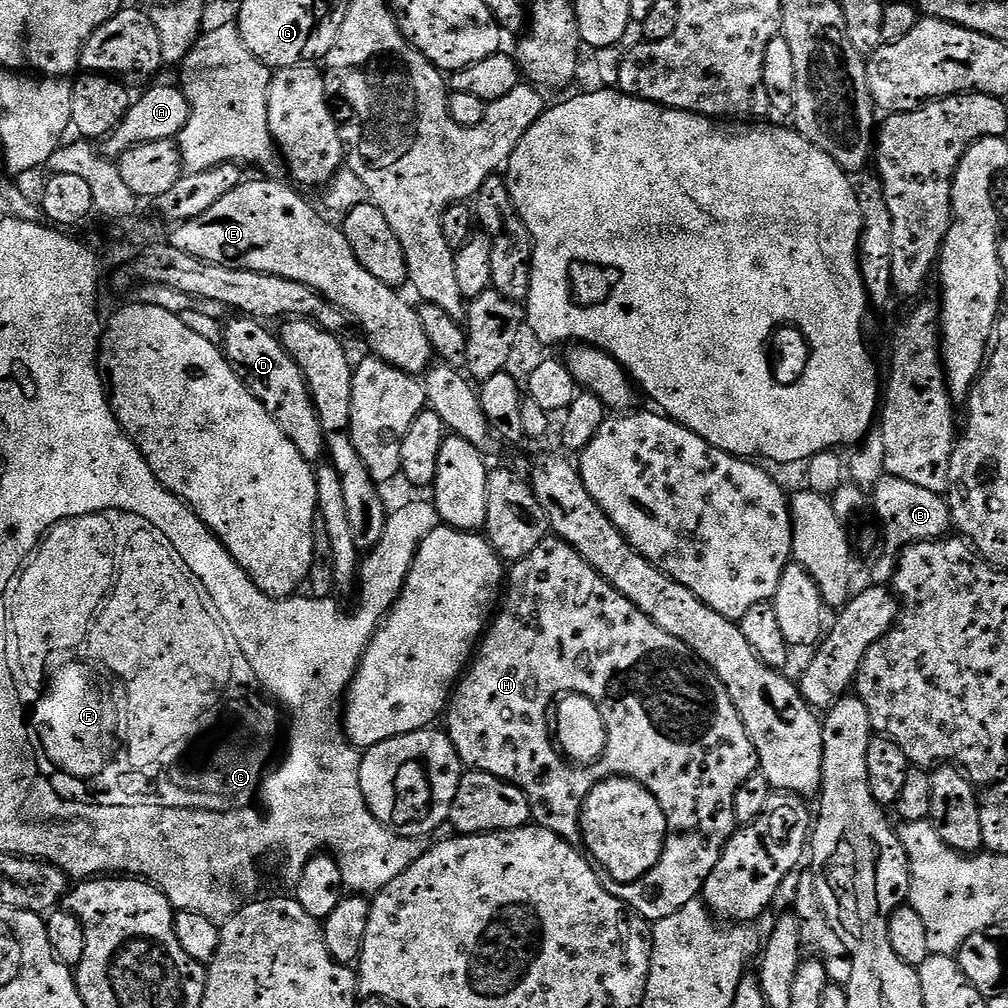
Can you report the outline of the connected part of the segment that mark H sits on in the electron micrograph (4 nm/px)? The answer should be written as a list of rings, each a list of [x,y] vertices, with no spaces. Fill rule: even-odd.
[[[555,538],[543,540],[534,550],[530,550],[530,554],[526,554],[526,558],[517,560],[511,565],[506,576],[506,591],[503,593],[502,603],[499,605],[494,619],[487,625],[470,667],[457,683],[450,697],[450,703],[446,709],[446,720],[447,716],[448,737],[450,742],[454,742],[460,763],[464,765],[465,769],[494,774],[494,778],[518,786],[518,790],[522,790],[522,794],[526,794],[526,798],[530,802],[532,820],[539,827],[558,834],[568,844],[579,845],[581,843],[580,815],[583,812],[583,802],[594,786],[598,786],[602,781],[612,777],[628,777],[640,783],[657,799],[659,806],[665,812],[668,823],[668,836],[665,838],[665,846],[657,865],[650,870],[648,875],[638,878],[632,884],[616,882],[606,871],[600,872],[602,886],[606,890],[610,890],[610,894],[614,894],[614,898],[626,902],[626,906],[630,906],[639,916],[643,916],[649,922],[670,918],[670,914],[678,914],[678,910],[682,910],[682,906],[686,906],[686,902],[697,899],[703,893],[706,878],[710,878],[714,866],[718,866],[718,858],[724,852],[728,840],[738,831],[734,796],[738,794],[742,784],[751,776],[757,775],[758,772],[754,742],[750,742],[750,734],[746,734],[746,726],[742,722],[726,686],[722,686],[720,679],[696,657],[696,653],[692,649],[687,648],[678,638],[674,638],[674,634],[666,634],[666,630],[662,630],[662,626],[654,626],[654,622],[650,622],[650,618],[646,618],[646,614],[642,614],[642,610],[638,610],[638,606],[634,606],[634,602],[630,602],[630,598],[626,598],[618,590],[614,590],[614,586],[610,586],[610,582],[606,582],[606,578],[598,575],[594,566],[590,566],[590,562],[586,562],[586,558],[582,558],[582,554],[578,554],[578,550],[571,548],[564,540]],[[569,694],[587,696],[589,700],[594,701],[602,714],[602,722],[606,730],[604,753],[591,764],[580,767],[573,766],[559,747],[554,746],[554,724],[550,717],[553,715],[554,705],[557,701]]]

